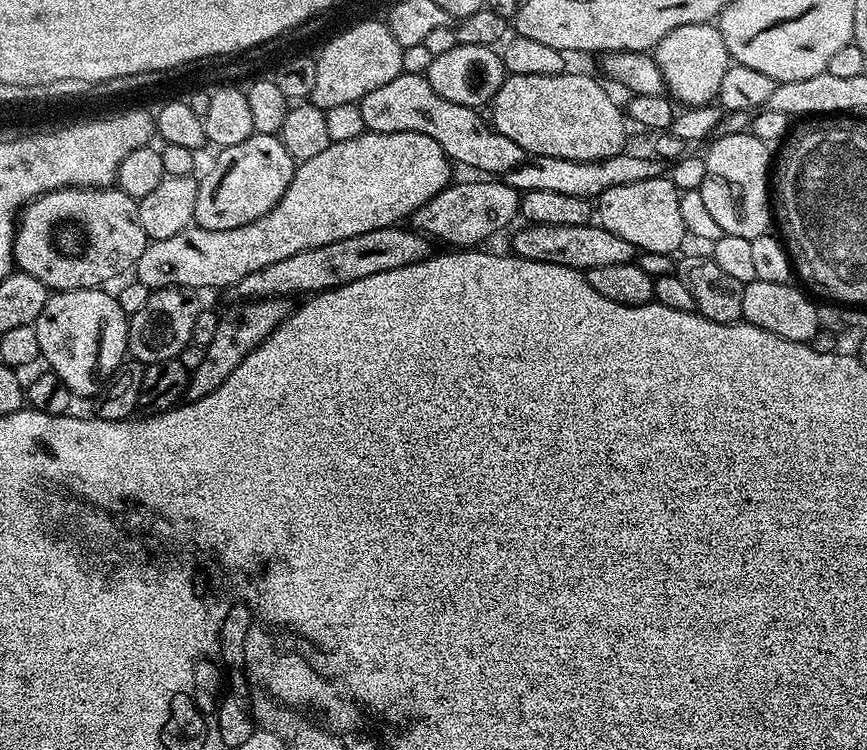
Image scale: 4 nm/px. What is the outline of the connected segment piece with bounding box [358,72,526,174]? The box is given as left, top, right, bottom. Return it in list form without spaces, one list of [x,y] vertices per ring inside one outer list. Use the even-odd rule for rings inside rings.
[[[404,72],[398,78],[386,82],[386,86],[378,86],[378,90],[370,90],[358,101],[362,112],[362,122],[370,132],[417,132],[426,134],[426,138],[434,138],[438,146],[442,146],[448,159],[457,165],[465,164],[468,168],[477,168],[480,174],[505,174],[514,170],[526,159],[526,153],[520,149],[518,142],[506,138],[506,134],[497,132],[487,119],[480,117],[481,113],[475,108],[458,106],[458,102],[446,102],[442,94],[438,94],[430,86],[424,76],[415,76],[413,72]]]

